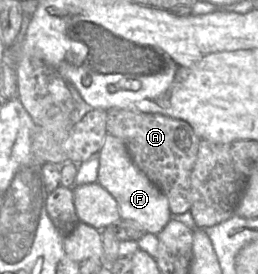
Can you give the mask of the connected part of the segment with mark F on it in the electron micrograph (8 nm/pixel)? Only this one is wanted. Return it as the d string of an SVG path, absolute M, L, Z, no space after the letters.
M107 133L98 157L97 182L117 201L121 219L137 223L144 233L157 235L171 217L166 195L135 165L120 138Z

